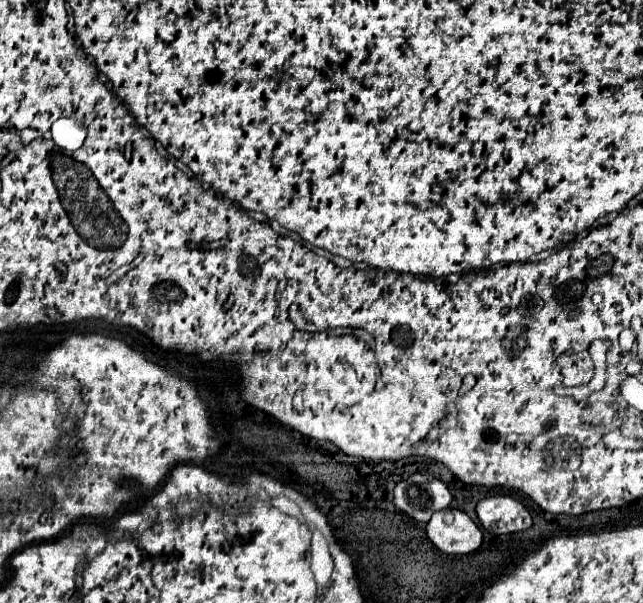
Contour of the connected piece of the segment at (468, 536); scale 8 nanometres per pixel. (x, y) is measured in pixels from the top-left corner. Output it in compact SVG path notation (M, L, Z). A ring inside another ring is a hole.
M459 509L437 511L427 523L427 539L447 555L467 555L481 547L479 525Z

